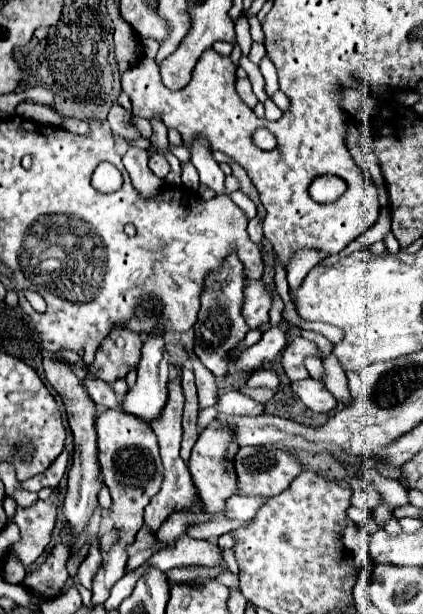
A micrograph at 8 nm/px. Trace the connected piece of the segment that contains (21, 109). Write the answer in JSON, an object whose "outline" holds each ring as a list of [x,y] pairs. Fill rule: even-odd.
{"outline":[[[20,102],[20,104],[16,106],[16,114],[18,114],[18,116],[24,116],[24,118],[28,118],[28,120],[46,124],[46,126],[62,126],[62,116],[60,116],[56,110],[52,110],[50,106],[44,106],[44,104]]]}

